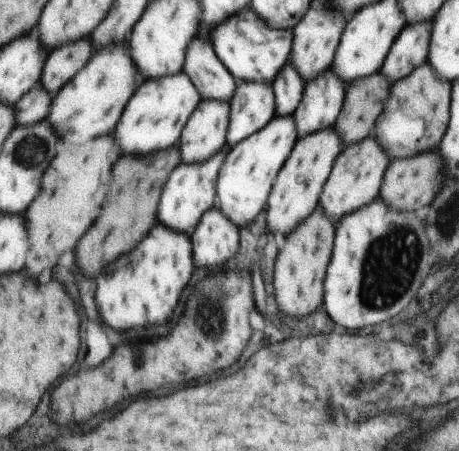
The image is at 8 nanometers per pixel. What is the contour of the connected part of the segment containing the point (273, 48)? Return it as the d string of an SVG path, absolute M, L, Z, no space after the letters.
M250 6L243 13L230 17L222 23L209 38L217 56L238 82L267 85L275 82L291 62L295 42L293 30L273 29L271 25L260 20Z

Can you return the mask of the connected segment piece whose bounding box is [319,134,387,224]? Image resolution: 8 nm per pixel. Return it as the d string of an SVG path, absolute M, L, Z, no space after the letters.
M372 134L360 142L348 145L341 152L332 175L325 184L325 192L321 196L319 208L323 208L324 214L331 217L335 224L339 224L346 215L353 214L377 200L377 192L379 192L379 184L382 184L381 176L384 176L385 166L387 166L387 153L381 149Z

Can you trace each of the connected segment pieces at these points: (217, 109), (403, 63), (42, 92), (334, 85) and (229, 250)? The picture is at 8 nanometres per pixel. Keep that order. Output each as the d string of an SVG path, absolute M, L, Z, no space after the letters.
M203 100L182 133L182 163L200 164L213 159L228 145L232 106L229 101Z
M431 21L405 26L380 68L380 76L385 81L393 84L405 79L416 67L426 62L431 28Z
M39 82L27 95L24 95L17 105L16 124L19 127L31 127L49 117L54 96Z
M328 68L324 74L307 84L303 101L293 114L296 120L296 130L299 132L299 140L321 130L335 128L344 106L345 90L345 84L332 72L332 68Z
M217 206L209 210L191 236L195 264L217 268L229 262L239 252L240 230Z

